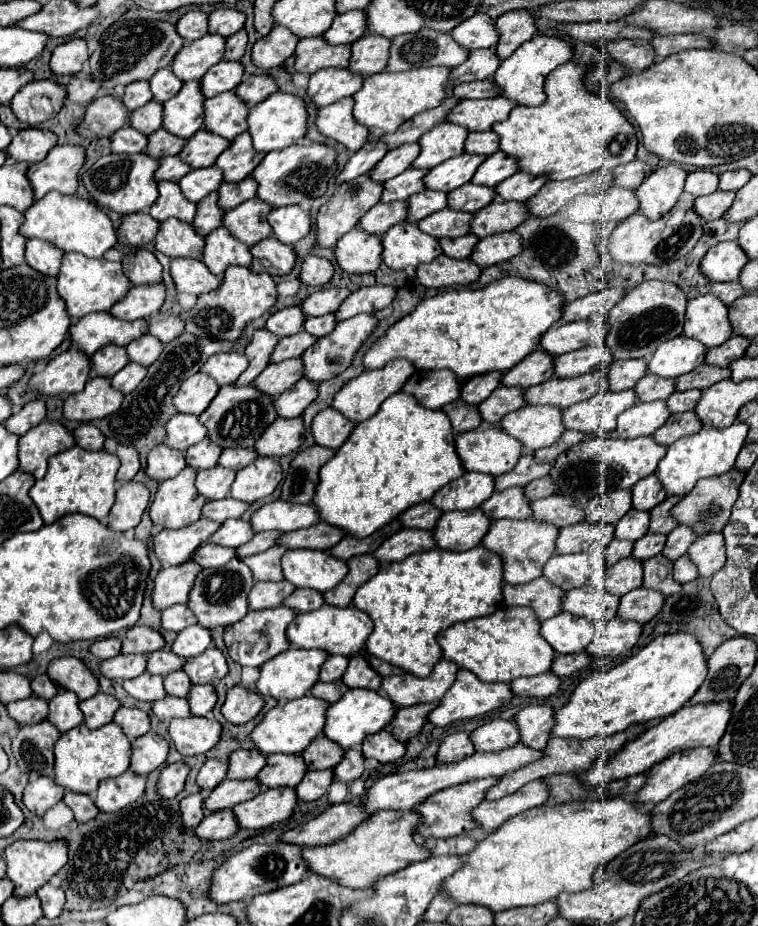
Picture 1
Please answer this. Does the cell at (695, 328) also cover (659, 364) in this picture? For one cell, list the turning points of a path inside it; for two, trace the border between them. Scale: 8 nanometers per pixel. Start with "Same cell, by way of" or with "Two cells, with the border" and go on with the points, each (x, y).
Two cells, with the border (682, 335), (699, 341), (707, 350)

